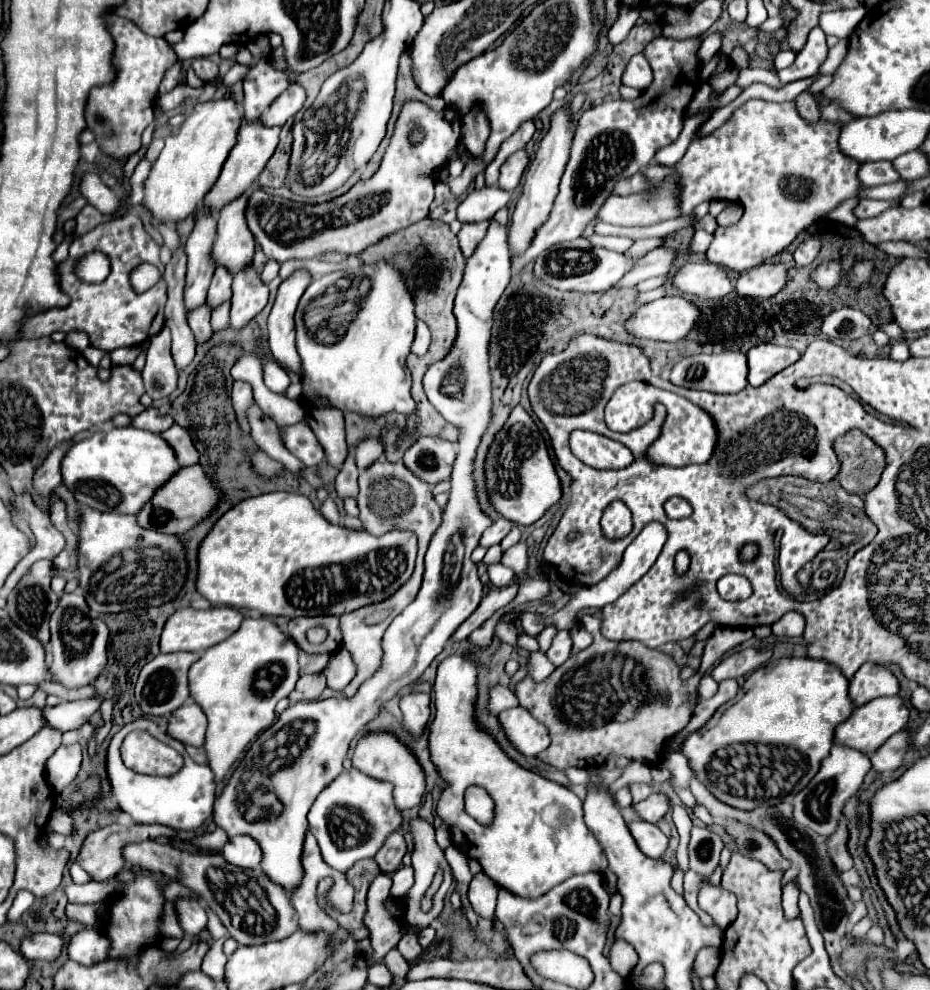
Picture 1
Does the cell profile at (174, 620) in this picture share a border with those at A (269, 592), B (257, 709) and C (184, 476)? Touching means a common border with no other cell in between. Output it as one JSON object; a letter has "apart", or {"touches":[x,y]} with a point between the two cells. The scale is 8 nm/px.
{"A":{"touches":[234,607]},"B":{"touches":[224,639]},"C":"apart"}

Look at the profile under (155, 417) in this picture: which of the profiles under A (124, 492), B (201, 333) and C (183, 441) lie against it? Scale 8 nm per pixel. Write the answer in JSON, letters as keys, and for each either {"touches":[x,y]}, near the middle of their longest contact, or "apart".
{"A":{"touches":[144,429]},"B":"apart","C":{"touches":[166,428]}}

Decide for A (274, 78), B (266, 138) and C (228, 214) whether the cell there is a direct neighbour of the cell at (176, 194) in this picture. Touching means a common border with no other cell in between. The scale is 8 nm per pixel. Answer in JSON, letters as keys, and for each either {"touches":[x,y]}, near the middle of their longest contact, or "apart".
{"A":{"touches":[243,113]},"B":{"touches":[223,163]},"C":"apart"}

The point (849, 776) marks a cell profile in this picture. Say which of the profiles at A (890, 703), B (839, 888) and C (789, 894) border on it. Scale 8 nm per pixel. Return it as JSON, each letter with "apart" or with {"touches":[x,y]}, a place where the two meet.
{"A":{"touches":[852,748]},"B":{"touches":[802,824]},"C":"apart"}

